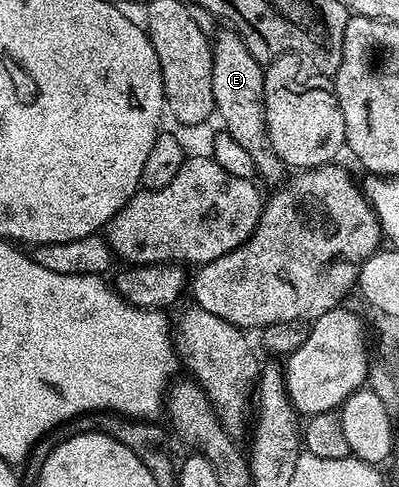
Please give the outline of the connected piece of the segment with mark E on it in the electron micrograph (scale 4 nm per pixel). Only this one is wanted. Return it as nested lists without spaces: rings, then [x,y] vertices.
[[[223,29],[215,35],[211,56],[213,57],[213,101],[218,118],[223,118],[222,126],[231,134],[233,141],[237,141],[237,145],[249,149],[260,180],[263,178],[265,182],[271,183],[270,185],[282,184],[285,179],[285,174],[283,175],[285,164],[277,157],[277,153],[273,153],[273,149],[267,146],[267,117],[263,109],[264,64],[257,62],[253,53],[249,53],[243,38],[233,29]]]

